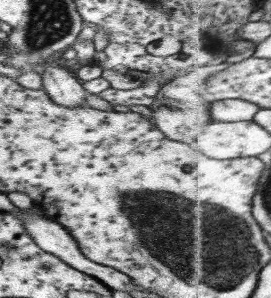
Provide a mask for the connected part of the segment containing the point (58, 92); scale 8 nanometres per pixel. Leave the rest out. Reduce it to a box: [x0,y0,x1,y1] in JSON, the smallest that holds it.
[40,63,86,108]

